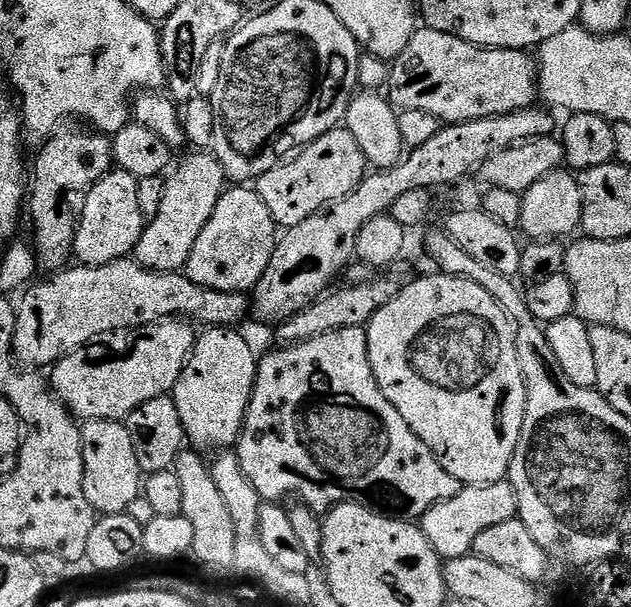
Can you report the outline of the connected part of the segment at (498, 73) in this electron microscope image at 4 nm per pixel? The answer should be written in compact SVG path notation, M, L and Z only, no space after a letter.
M418 28L408 48L393 59L389 90L389 101L399 111L432 112L442 124L484 120L535 105L538 64L525 50L487 50L455 34Z

